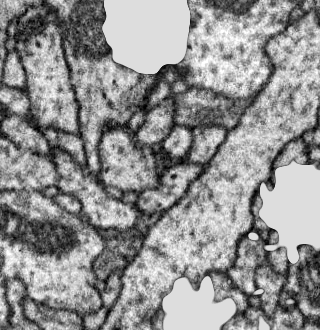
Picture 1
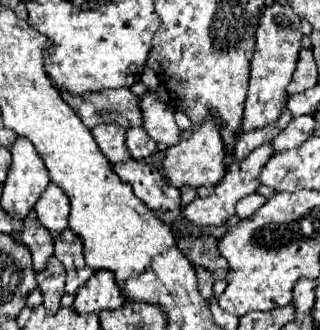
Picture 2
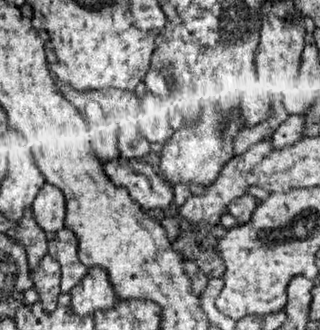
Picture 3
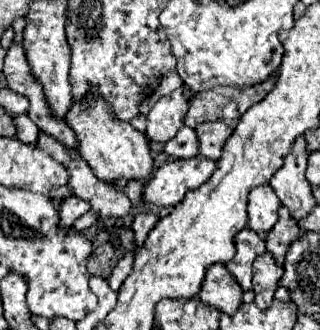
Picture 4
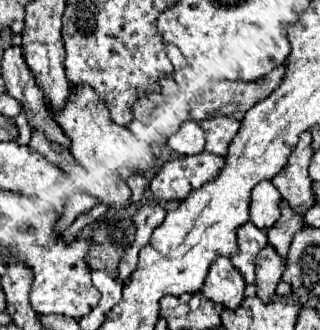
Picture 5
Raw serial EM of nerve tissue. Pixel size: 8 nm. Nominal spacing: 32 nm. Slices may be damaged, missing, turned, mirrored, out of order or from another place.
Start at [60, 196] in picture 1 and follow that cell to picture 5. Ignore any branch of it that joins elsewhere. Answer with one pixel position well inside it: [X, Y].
[80, 203]

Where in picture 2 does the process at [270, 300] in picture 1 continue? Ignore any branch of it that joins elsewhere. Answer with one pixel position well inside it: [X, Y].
[50, 283]

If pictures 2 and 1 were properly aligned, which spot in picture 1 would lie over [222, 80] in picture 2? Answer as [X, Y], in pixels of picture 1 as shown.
[97, 80]

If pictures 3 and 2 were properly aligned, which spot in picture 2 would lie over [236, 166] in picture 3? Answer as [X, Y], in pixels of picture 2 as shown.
[242, 165]

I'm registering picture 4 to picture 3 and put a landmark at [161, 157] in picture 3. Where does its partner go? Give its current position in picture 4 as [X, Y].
[152, 157]

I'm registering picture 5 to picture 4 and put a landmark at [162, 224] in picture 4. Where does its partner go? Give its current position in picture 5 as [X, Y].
[166, 220]

